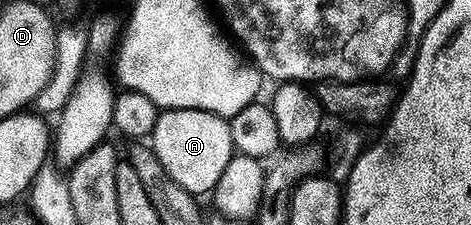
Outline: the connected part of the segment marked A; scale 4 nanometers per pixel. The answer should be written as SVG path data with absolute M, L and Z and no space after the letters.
M198 108L164 109L158 113L151 148L169 177L194 196L210 193L235 155L228 121Z

